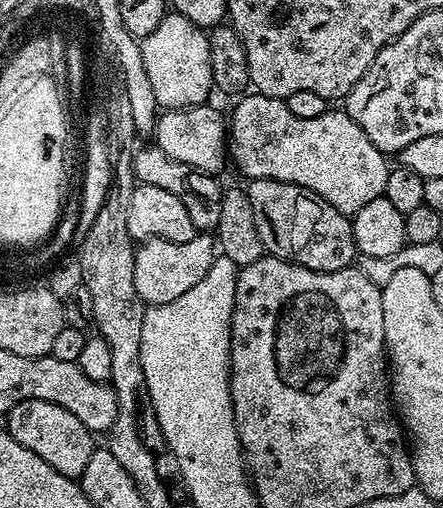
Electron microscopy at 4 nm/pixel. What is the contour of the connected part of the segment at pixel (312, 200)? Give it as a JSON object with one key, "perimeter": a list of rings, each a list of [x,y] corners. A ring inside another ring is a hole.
{"perimeter":[[[252,179],[248,183],[248,194],[252,205],[252,217],[256,217],[256,233],[260,233],[263,248],[275,259],[286,259],[290,263],[299,263],[313,271],[344,271],[351,266],[354,255],[359,254],[354,240],[354,225],[347,216],[337,211],[324,197],[275,179]]]}

